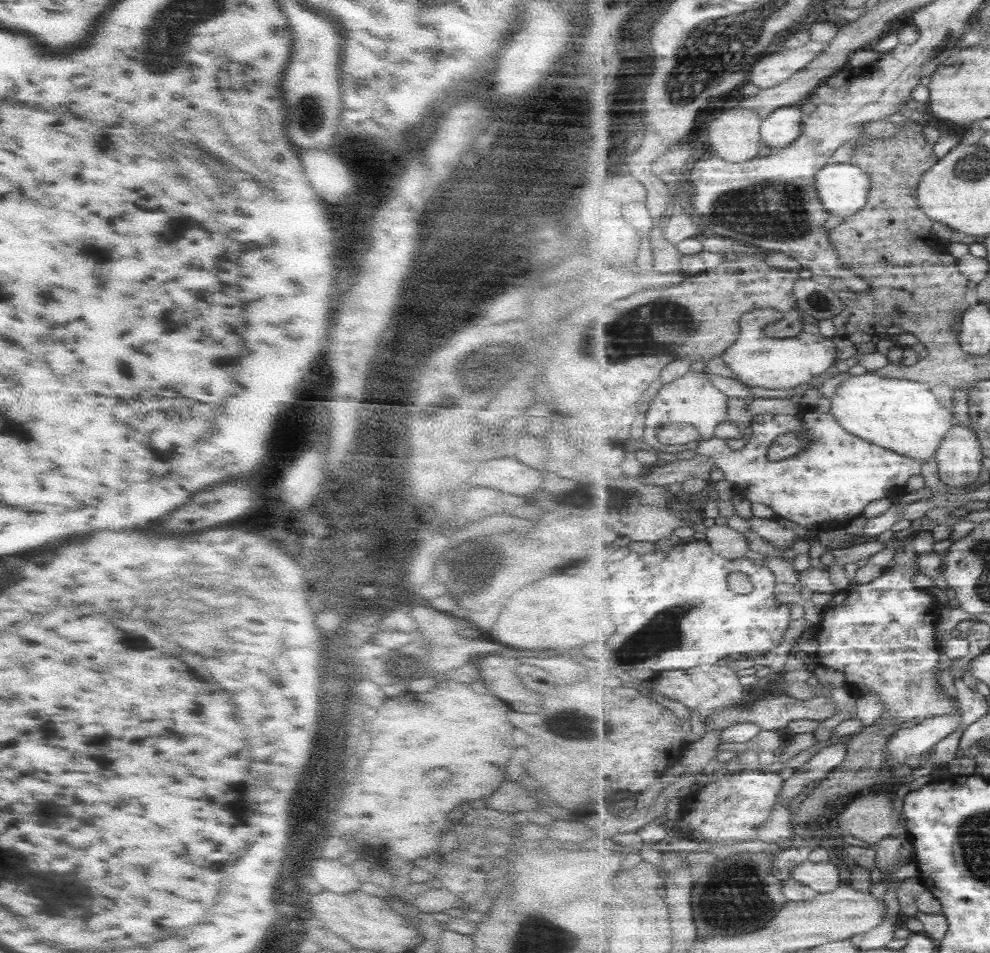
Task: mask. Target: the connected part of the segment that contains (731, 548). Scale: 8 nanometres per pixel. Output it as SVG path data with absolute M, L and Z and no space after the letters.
M712 526L707 529L705 534L707 541L713 546L717 554L729 560L746 558L748 550L750 550L748 538L742 532L730 528L730 526Z

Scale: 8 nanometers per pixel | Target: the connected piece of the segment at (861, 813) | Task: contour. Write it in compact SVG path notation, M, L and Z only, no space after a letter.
M864 792L863 798L849 804L832 820L832 826L841 836L851 834L868 843L892 836L892 832L904 823L902 812L894 808L892 798L884 793L874 795L868 792Z

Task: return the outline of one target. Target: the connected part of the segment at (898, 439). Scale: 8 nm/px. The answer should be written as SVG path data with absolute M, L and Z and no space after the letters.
M875 371L850 376L830 399L830 412L848 432L924 463L937 455L938 448L957 424L954 411L940 402L930 383L878 376Z

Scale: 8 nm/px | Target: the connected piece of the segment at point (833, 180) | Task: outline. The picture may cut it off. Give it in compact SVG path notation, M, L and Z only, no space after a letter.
M831 162L818 173L818 190L829 214L849 219L869 203L872 180L858 165Z

